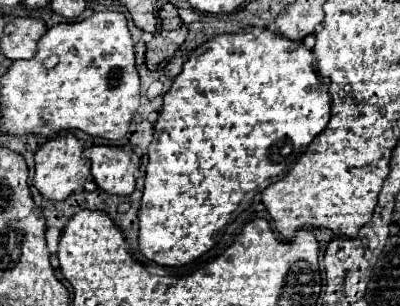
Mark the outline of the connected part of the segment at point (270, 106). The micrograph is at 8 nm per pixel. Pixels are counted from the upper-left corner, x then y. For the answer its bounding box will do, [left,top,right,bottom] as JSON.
[138,29,330,267]

